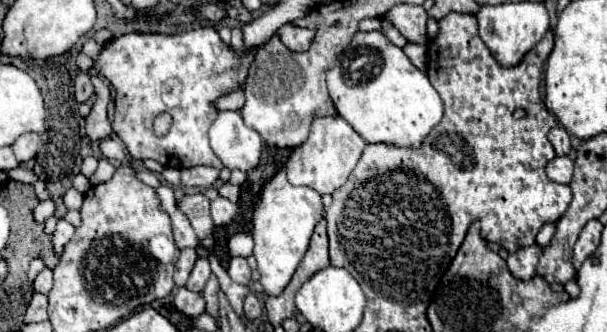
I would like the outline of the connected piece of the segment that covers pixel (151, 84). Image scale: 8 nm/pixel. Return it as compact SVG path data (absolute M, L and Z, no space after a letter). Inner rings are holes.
M211 26L173 36L125 34L109 40L95 60L95 68L115 90L115 134L137 160L153 158L171 168L203 164L221 170L223 164L207 138L207 130L217 116L213 102L223 92L243 86L253 56L255 50L233 52L219 40L219 34ZM163 112L171 114L173 122L165 136L157 136L153 122Z

